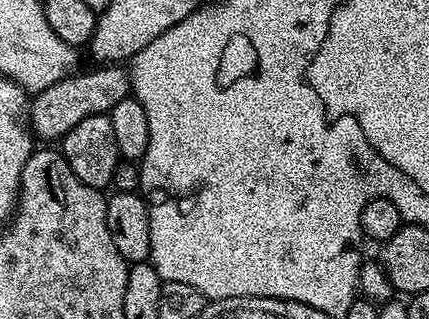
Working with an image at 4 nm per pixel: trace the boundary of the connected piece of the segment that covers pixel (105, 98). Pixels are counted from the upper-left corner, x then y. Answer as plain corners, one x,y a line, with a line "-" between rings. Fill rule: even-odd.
96,66
93,72
77,71
65,80
54,82
50,90
42,90
31,97
28,109
28,122
41,141
56,142
65,136
82,118
107,116
132,91
132,78
124,66
-
56,140
56,141
52,141

